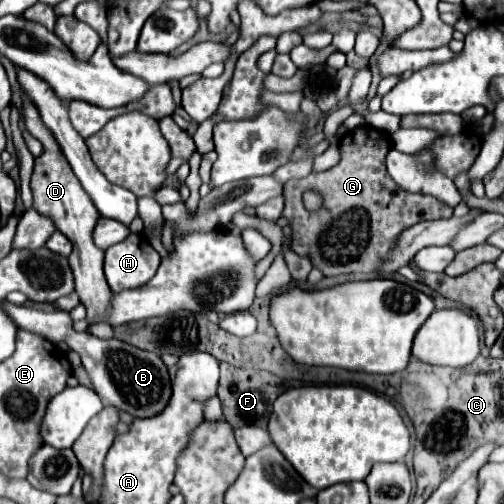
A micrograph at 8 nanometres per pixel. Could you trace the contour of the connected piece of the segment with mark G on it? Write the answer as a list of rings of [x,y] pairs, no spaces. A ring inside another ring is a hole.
[[[362,125],[354,131],[348,131],[340,139],[340,151],[342,159],[336,167],[322,171],[322,173],[310,173],[304,179],[292,179],[284,185],[284,217],[290,219],[292,227],[292,251],[298,255],[306,255],[312,259],[314,267],[318,267],[326,277],[330,275],[350,275],[350,273],[374,273],[380,267],[380,261],[392,251],[396,245],[400,233],[420,221],[426,219],[446,219],[452,217],[452,207],[444,205],[432,195],[422,195],[422,193],[410,193],[400,189],[392,177],[386,171],[386,155],[392,149],[390,135],[384,131],[378,131],[370,125]],[[314,189],[322,193],[324,205],[316,213],[308,213],[302,203],[302,193]]]

